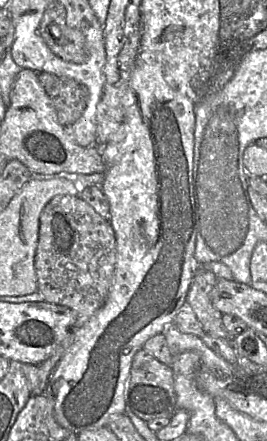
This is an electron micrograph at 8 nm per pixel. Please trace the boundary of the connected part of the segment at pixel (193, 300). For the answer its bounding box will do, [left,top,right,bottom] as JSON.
[185,269,230,340]

